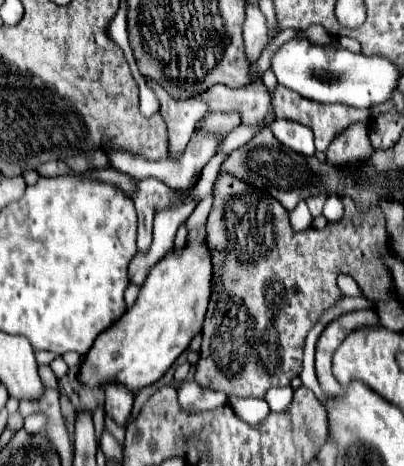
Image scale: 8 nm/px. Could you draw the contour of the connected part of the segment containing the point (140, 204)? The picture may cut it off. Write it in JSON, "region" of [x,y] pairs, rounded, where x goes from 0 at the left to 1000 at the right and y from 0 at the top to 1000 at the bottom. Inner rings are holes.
{"region":[[[347,384],[327,427],[342,453],[342,539],[361,543],[376,526],[376,470],[386,453],[436,440],[446,423],[441,410],[411,401],[391,384]]]}

